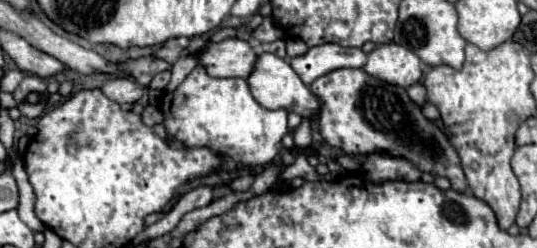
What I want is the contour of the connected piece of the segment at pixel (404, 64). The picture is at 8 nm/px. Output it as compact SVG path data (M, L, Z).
M397 43L375 47L367 55L363 69L375 79L399 87L409 87L421 79L421 59L413 51Z

